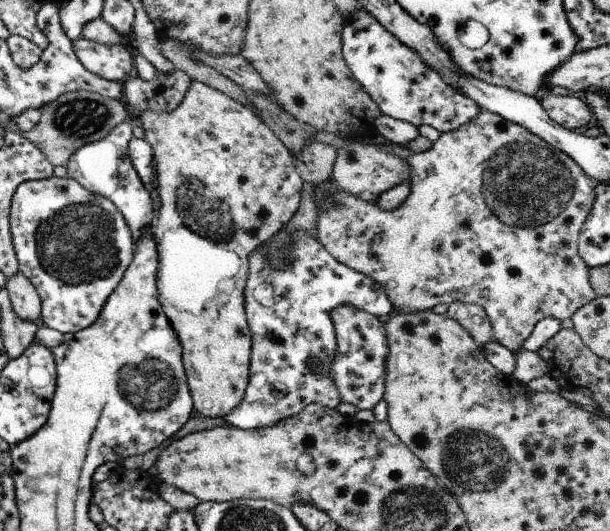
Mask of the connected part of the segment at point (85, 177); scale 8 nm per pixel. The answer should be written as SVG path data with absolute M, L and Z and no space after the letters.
M122 122L116 129L97 142L82 146L73 154L67 163L67 174L70 178L78 180L82 187L88 191L98 193L113 200L125 216L130 231L133 232L133 240L136 244L146 231L151 231L152 224L152 199L150 193L144 189L144 181L140 181L137 170L129 156L129 143L132 139L132 127L130 123Z

